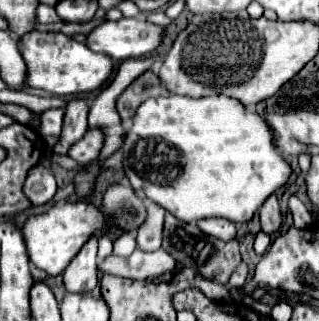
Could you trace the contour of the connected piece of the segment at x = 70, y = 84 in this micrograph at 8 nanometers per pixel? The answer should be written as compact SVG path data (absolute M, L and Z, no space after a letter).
M33 31L19 41L19 51L27 63L27 83L33 89L51 91L59 97L79 97L97 93L113 73L113 61L107 55L93 53L85 43L75 41L69 35L53 31Z

